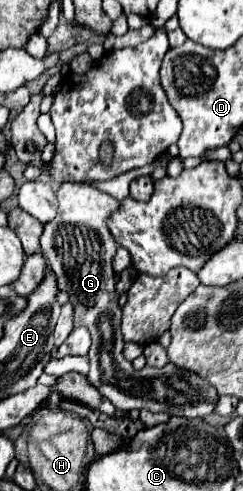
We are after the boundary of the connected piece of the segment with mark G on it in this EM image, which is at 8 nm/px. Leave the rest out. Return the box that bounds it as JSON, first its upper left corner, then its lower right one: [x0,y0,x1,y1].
[40,182,218,418]

